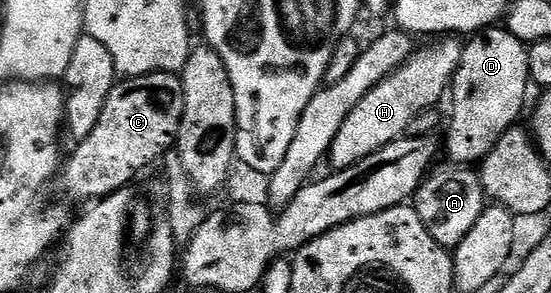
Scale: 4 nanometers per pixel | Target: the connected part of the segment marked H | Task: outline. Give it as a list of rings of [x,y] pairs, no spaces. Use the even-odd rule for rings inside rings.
[[[458,39],[443,41],[446,41],[443,45],[419,48],[393,75],[384,78],[376,87],[372,87],[372,91],[368,91],[368,95],[364,95],[364,99],[360,99],[330,144],[328,161],[334,164],[335,170],[352,167],[368,155],[380,151],[380,147],[398,140],[409,130],[417,116],[433,110],[445,93],[447,96],[454,73],[462,63],[464,45]]]

